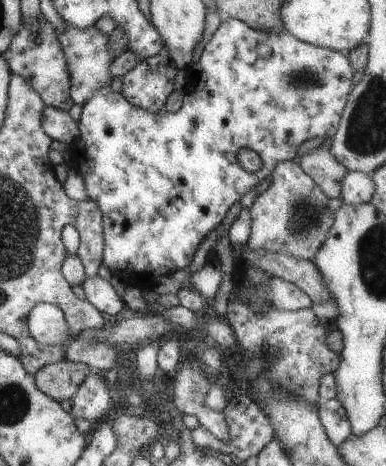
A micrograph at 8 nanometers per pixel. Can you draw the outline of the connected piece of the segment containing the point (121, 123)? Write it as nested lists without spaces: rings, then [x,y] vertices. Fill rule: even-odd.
[[[224,17],[219,28],[211,34],[209,41],[203,47],[197,62],[188,65],[185,70],[189,74],[188,90],[182,93],[181,108],[175,110],[175,112],[164,113],[163,110],[149,112],[149,110],[143,110],[143,108],[129,104],[119,92],[111,90],[109,85],[97,88],[87,98],[87,102],[82,105],[81,116],[79,116],[79,121],[76,122],[79,136],[77,136],[75,143],[69,147],[66,155],[70,166],[81,176],[86,195],[97,204],[103,216],[104,240],[99,266],[107,267],[111,275],[117,274],[126,285],[138,287],[141,291],[152,290],[158,279],[175,270],[185,269],[187,264],[191,263],[195,250],[203,241],[203,238],[222,222],[223,216],[229,211],[229,206],[240,200],[250,188],[261,182],[279,162],[294,159],[297,148],[303,142],[315,137],[332,138],[339,125],[340,115],[347,101],[347,96],[353,88],[351,84],[353,71],[343,52],[340,53],[301,42],[289,33],[268,34],[251,29],[238,19]],[[257,46],[265,46],[263,58],[259,56]],[[245,148],[255,151],[261,160],[261,168],[256,172],[243,170],[239,160],[237,160],[237,152]]]

